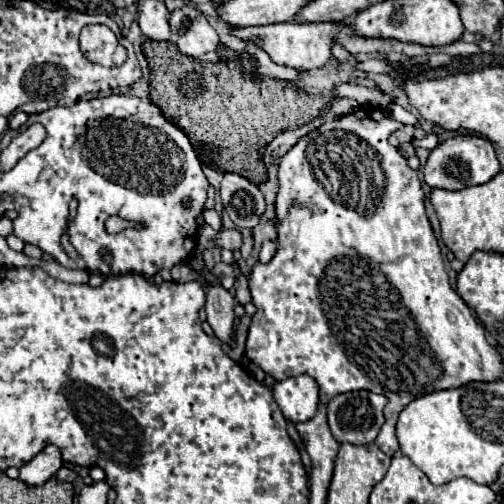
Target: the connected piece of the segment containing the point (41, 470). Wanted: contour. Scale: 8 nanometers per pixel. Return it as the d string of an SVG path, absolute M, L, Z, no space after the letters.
M48 444L38 456L34 456L30 462L26 462L20 468L20 480L30 484L30 486L42 486L60 468L62 468L60 450L56 446L52 446L52 444Z

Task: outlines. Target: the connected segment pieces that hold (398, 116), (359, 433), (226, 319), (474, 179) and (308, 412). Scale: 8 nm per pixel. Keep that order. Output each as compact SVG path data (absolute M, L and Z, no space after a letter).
M397 103L390 104L388 107L385 108L385 111L389 114L391 118L395 119L396 121L404 125L415 126L418 122L418 118L416 118L416 116L406 111Z
M366 390L338 394L328 404L328 424L334 438L338 442L348 442L348 444L370 444L378 436L380 426L384 424L384 414L382 414L384 406L386 406L386 396L372 394Z
M206 286L206 316L208 324L212 326L214 334L220 338L220 342L230 342L232 328L234 328L234 298L228 290L222 286Z
M454 136L444 140L440 146L430 150L430 156L422 168L424 180L430 188L442 188L442 190L462 190L468 186L486 184L500 172L500 164L496 158L496 152L492 144L480 136Z
M302 374L274 384L274 398L282 414L292 422L306 422L316 414L320 404L318 384L314 378Z

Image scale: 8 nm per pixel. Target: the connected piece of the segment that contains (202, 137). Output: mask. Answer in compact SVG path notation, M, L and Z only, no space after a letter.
M146 40L142 46L150 66L152 66L152 78L150 78L150 98L154 104L162 110L162 114L170 122L174 122L178 128L185 132L196 152L202 152L202 148L214 148L214 164L222 172L238 172L254 182L262 184L268 180L268 172L260 156L264 154L266 146L274 140L276 134L282 130L294 130L302 124L308 124L310 120L318 118L322 114L322 106L326 104L326 98L322 94L308 94L304 90L296 90L296 84L284 82L275 78L263 77L255 72L241 72L241 64L237 61L203 62L194 60L178 50L174 42L156 42Z

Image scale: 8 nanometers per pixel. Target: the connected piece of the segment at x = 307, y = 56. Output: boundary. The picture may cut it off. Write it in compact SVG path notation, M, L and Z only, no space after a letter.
M284 22L284 24L268 24L268 26L230 26L230 32L244 42L256 44L258 48L266 50L272 62L294 68L294 70L314 70L322 68L328 64L332 52L330 52L330 40L334 36L334 30L340 26L334 22L318 22L318 24L294 24L294 22Z

